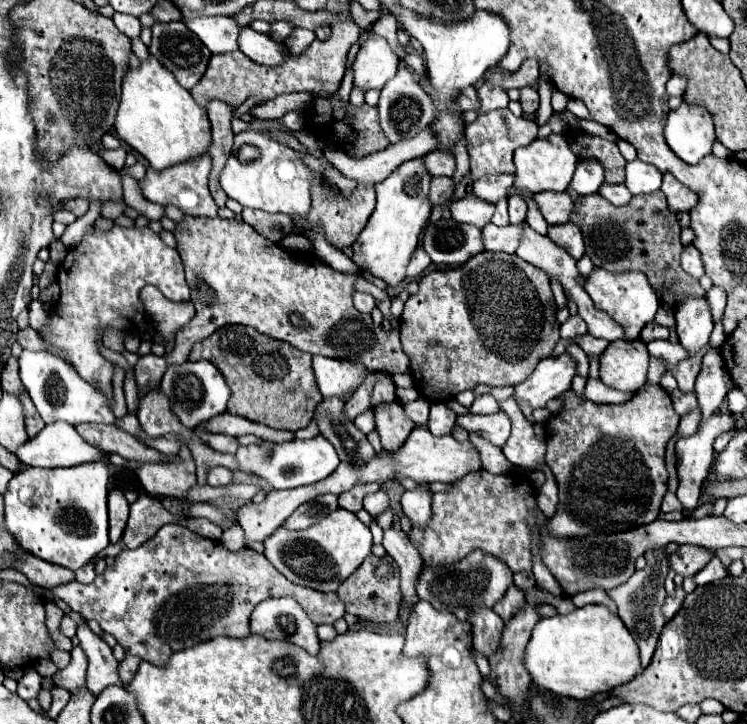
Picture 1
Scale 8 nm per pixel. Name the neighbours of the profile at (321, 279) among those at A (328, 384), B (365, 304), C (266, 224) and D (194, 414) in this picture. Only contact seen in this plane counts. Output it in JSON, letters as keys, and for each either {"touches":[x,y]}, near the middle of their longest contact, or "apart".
{"A":{"touches":[343,359]},"B":{"touches":[356,307]},"C":{"touches":[259,233]},"D":{"touches":[177,364]}}

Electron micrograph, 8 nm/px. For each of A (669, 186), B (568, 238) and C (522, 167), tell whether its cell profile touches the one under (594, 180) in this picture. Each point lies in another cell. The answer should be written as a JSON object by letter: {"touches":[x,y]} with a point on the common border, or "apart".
{"A":"apart","B":"apart","C":{"touches":[573,175]}}

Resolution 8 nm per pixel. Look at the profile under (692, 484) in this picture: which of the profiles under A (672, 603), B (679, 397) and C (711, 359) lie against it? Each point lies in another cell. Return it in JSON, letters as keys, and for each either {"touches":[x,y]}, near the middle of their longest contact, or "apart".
{"A":"apart","B":"apart","C":{"touches":[709,416]}}

